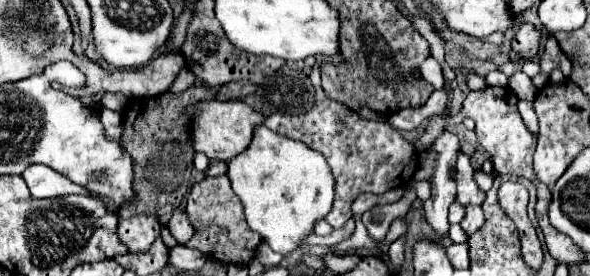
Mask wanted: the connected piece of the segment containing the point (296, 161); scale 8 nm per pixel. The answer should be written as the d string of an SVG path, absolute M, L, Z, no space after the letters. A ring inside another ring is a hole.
M263 124L257 126L249 148L229 162L227 176L231 180L233 192L239 196L239 200L245 208L245 220L247 220L249 228L253 232L261 234L263 240L275 252L279 252L283 256L297 250L309 238L309 234L313 234L315 224L321 222L333 208L335 182L333 182L333 172L329 170L329 164L325 162L325 158L317 150L311 150L309 146L305 146L301 142L295 142L287 136L271 132Z

